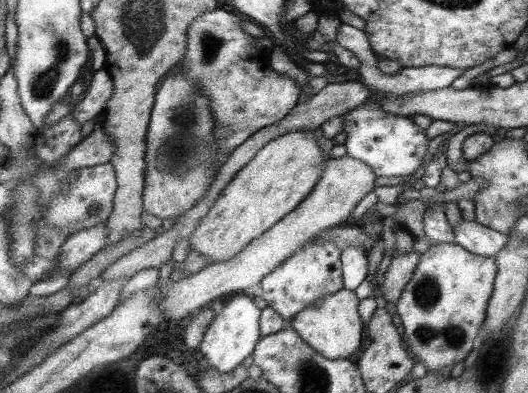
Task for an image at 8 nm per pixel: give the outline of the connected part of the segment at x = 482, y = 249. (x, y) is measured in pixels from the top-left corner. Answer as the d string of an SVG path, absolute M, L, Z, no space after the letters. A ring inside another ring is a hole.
M462 219L456 227L451 227L455 235L455 243L475 255L495 257L495 254L499 253L507 243L507 235L489 229L477 221Z

